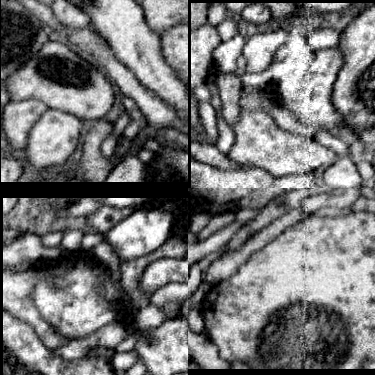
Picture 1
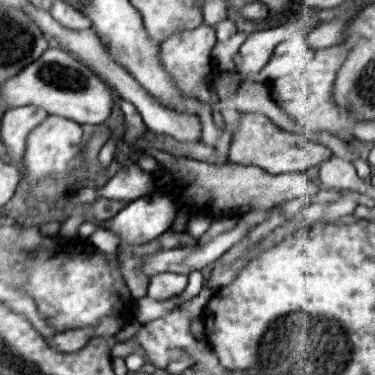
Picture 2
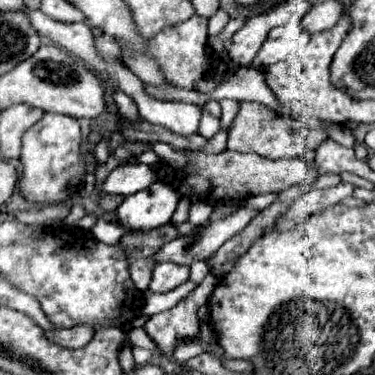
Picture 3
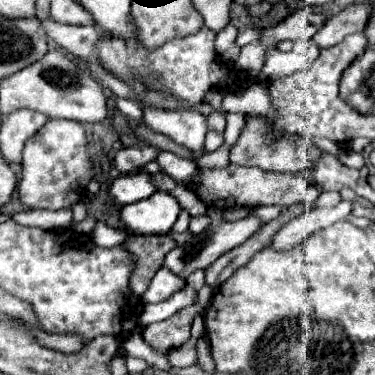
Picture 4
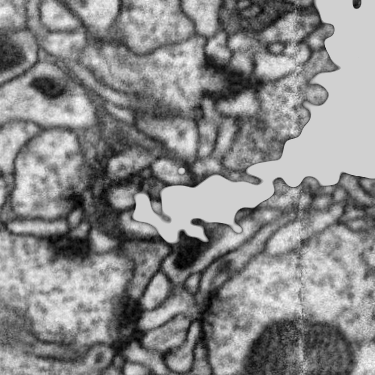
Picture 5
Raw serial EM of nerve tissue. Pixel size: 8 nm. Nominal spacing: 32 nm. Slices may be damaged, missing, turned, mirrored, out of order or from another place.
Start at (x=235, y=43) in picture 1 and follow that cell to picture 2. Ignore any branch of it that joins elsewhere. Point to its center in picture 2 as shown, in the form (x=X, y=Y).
(x=223, y=53)

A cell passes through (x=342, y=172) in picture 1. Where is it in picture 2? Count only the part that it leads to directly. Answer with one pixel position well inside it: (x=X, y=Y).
(x=342, y=176)

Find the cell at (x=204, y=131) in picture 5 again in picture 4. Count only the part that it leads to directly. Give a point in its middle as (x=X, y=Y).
(x=216, y=121)

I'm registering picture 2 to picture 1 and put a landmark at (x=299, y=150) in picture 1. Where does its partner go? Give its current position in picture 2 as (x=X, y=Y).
(x=296, y=148)

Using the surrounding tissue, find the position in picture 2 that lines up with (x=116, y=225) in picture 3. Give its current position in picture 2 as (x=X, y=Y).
(x=115, y=232)

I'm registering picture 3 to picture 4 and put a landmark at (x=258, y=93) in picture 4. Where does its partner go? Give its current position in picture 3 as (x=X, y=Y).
(x=253, y=80)

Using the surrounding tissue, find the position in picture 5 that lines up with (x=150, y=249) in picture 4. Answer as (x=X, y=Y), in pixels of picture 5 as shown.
(x=145, y=255)

